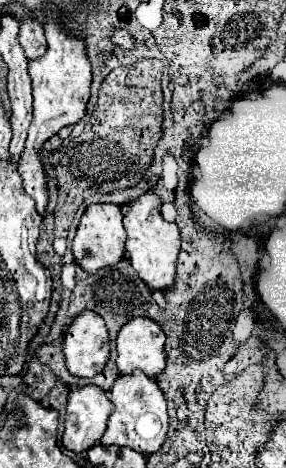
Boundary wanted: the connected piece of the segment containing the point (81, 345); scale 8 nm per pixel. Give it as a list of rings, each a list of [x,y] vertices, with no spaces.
[[[85,309],[71,321],[63,341],[65,363],[75,377],[93,377],[109,361],[109,333],[103,317]]]

